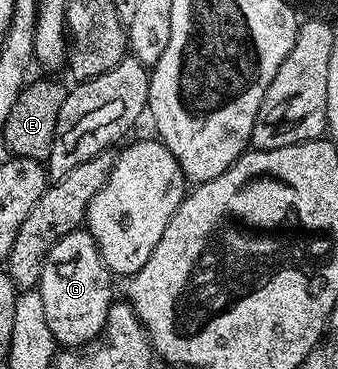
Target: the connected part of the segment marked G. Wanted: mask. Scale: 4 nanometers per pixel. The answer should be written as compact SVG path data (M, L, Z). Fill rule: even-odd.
M78 229L55 241L43 261L43 273L35 288L43 297L43 314L54 344L65 349L80 349L104 332L109 307L115 301L113 282L114 276L101 260L88 230Z

